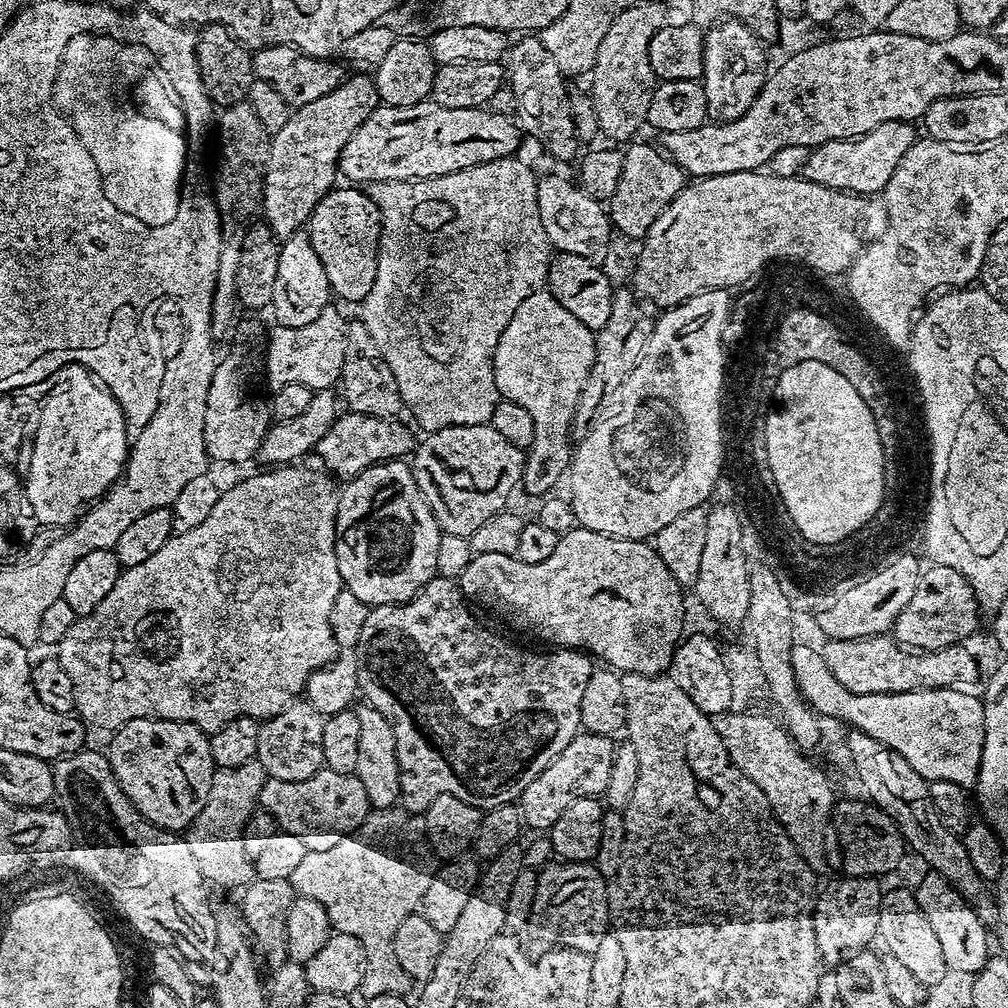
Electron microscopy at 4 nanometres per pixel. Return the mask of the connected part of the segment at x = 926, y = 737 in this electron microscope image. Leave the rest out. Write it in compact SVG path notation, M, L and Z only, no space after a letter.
M804 642L797 643L796 647L792 650L792 665L794 666L794 678L796 679L796 685L800 687L800 692L804 696L804 700L807 701L808 707L811 708L814 712L818 713L821 717L829 716L832 720L841 720L844 724L849 724L847 727L849 729L855 730L857 732L862 733L864 736L869 736L871 740L877 740L879 744L882 746L886 746L890 750L894 750L898 754L902 754L902 758L906 758L906 762L910 762L910 766L914 766L914 770L918 770L918 774L922 774L922 778L929 782L934 780L941 780L942 782L954 782L958 786L962 786L966 789L971 789L973 785L975 785L976 781L980 778L980 767L983 762L983 754L984 754L984 738L986 735L986 704L983 704L982 701L979 700L976 696L971 696L970 693L964 692L968 690L961 690L959 687L954 688L932 688L930 691L926 692L907 692L906 694L850 694L850 690L846 690L846 686L842 686L842 682L838 682L838 678L834 678L834 674L830 672L830 666L826 666L826 658L824 657L823 651L819 647L811 648L810 645L804 644Z

